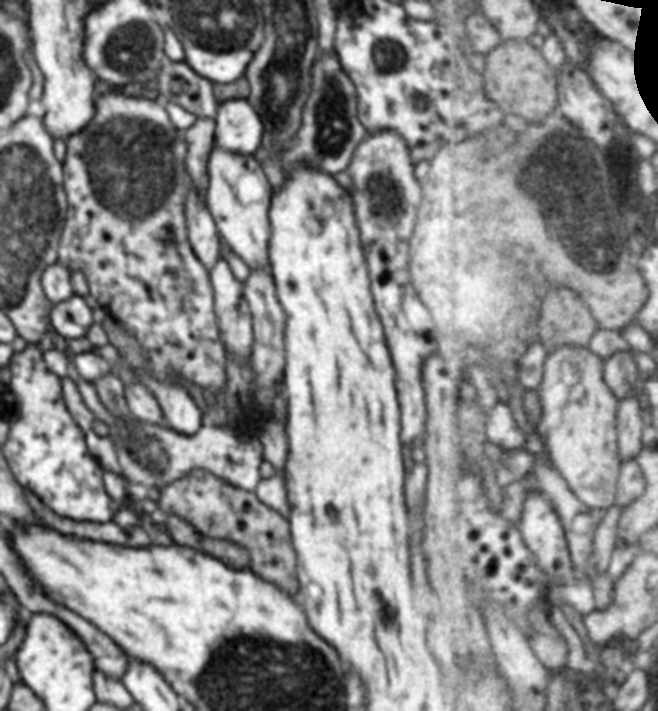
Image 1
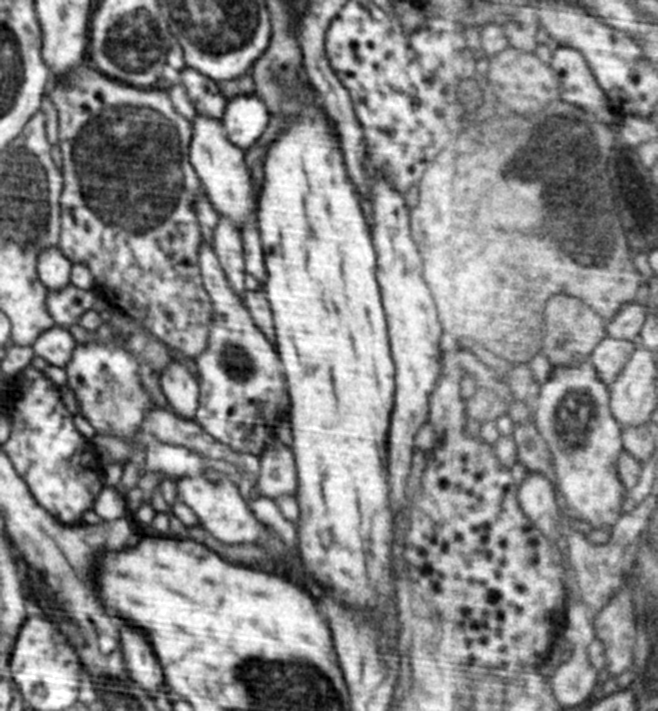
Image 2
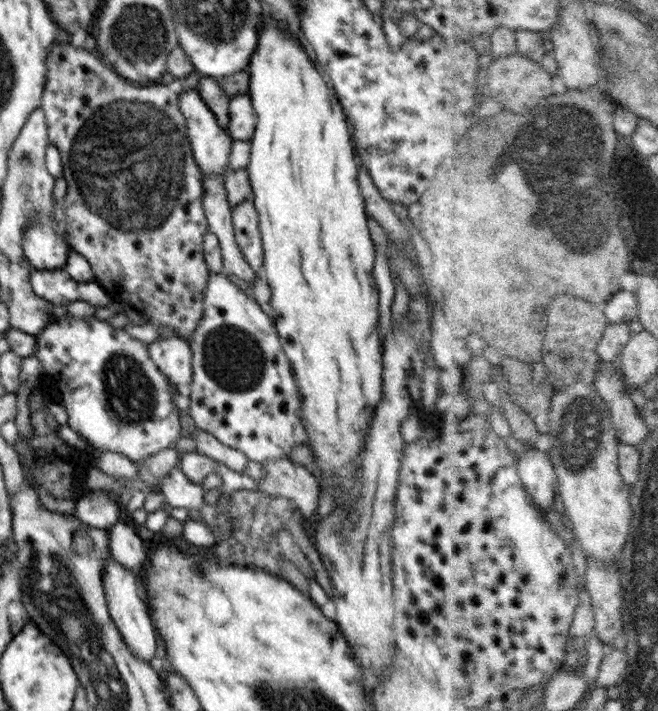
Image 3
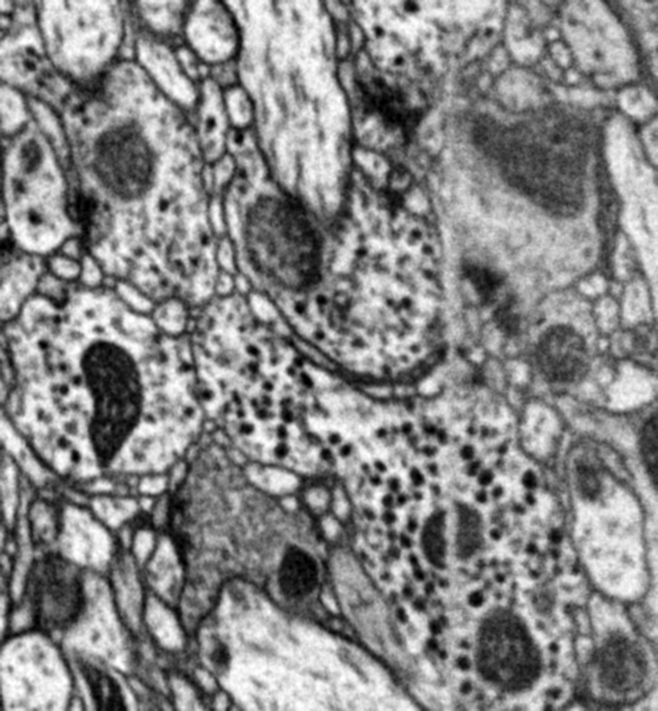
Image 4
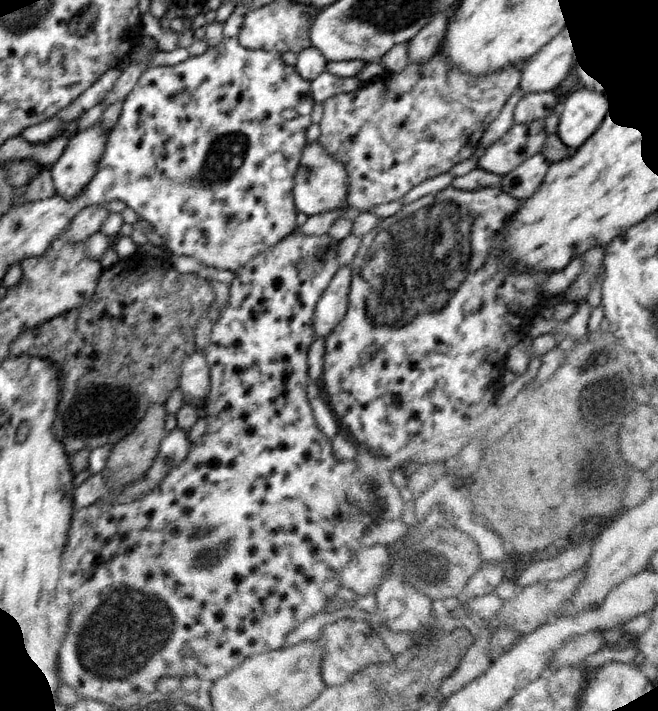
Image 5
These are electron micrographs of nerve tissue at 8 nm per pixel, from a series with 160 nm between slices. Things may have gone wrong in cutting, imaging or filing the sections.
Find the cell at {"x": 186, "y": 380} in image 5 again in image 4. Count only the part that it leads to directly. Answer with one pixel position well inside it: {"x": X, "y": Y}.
{"x": 280, "y": 482}

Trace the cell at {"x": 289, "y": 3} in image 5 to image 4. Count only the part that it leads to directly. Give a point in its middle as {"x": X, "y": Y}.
{"x": 10, "y": 275}

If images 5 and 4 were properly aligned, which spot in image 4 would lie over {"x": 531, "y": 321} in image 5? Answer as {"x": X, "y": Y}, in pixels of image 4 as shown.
{"x": 377, "y": 156}

